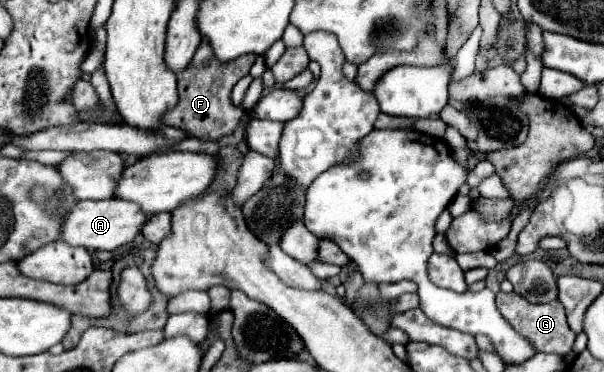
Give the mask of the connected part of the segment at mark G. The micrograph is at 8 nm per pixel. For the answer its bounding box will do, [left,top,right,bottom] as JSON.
[496,292,566,354]

